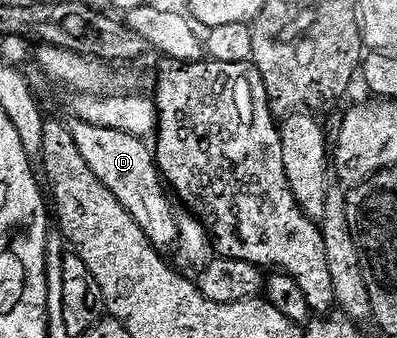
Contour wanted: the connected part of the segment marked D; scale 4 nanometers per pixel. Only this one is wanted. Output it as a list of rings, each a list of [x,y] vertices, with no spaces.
[[[77,121],[71,122],[69,129],[72,139],[76,141],[76,149],[80,149],[84,161],[88,161],[88,169],[92,169],[92,173],[96,173],[96,177],[108,185],[109,191],[116,196],[116,201],[120,201],[120,205],[132,213],[132,221],[144,229],[152,246],[159,249],[167,249],[173,243],[175,246],[180,239],[180,215],[174,212],[174,207],[170,204],[171,196],[158,170],[155,152],[146,148],[147,140],[120,133],[116,129],[100,129],[100,125]]]

